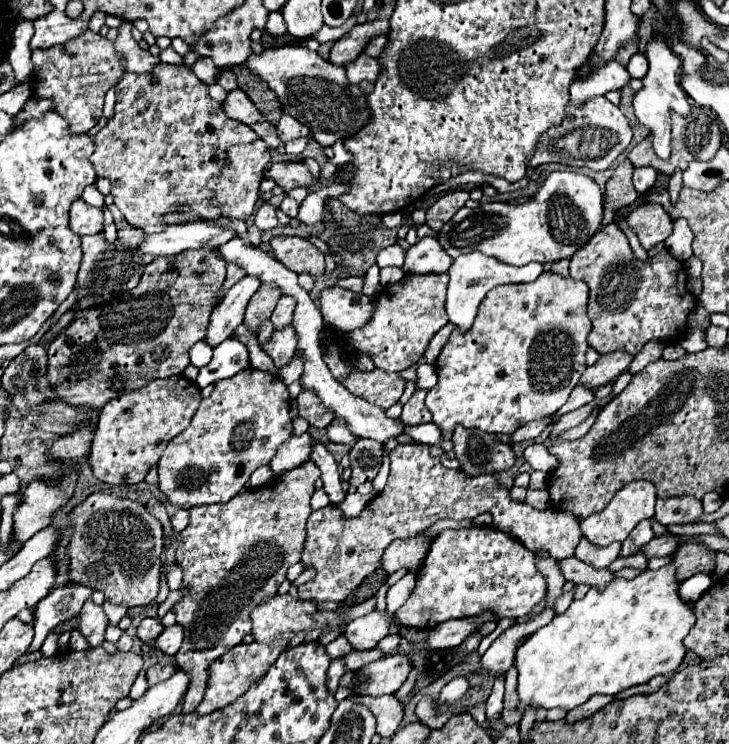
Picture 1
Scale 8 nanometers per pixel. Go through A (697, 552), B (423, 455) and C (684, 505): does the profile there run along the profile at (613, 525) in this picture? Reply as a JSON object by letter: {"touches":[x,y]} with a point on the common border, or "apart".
{"A":"apart","B":{"touches":[580,529]},"C":{"touches":[654,507]}}

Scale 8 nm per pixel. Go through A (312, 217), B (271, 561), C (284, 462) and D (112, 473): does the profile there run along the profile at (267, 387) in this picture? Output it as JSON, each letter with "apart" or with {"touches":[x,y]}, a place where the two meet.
{"A":"apart","B":{"touches":[220,502]},"C":{"touches":[278,448]},"D":{"touches":[179,432]}}

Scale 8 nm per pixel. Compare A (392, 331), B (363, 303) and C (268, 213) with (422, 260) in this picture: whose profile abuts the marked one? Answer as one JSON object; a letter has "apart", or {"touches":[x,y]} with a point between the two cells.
{"A":{"touches":[426,273]},"B":"apart","C":"apart"}

